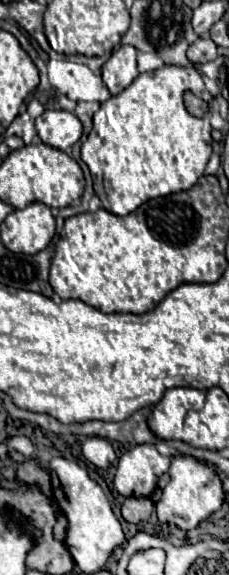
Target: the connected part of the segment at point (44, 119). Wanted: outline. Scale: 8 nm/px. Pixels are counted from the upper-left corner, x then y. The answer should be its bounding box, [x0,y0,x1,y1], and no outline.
[35,110,83,150]

